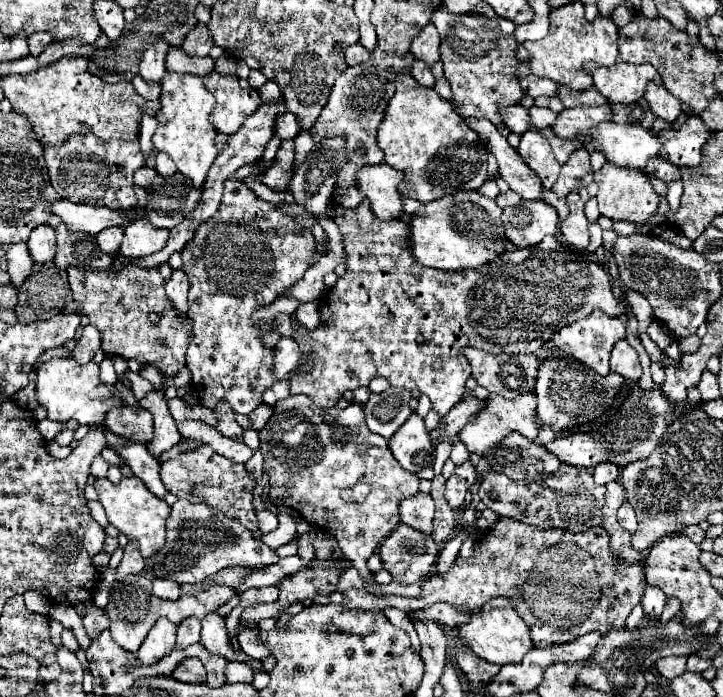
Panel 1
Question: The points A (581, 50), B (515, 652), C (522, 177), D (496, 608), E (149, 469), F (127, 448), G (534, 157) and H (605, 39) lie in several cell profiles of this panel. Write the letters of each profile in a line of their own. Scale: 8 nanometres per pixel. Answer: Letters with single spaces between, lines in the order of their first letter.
A H
B D
C
E F
G

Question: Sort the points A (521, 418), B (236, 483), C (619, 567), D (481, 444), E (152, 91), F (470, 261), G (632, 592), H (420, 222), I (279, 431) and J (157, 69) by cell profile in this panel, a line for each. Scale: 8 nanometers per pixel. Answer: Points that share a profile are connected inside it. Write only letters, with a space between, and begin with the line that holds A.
A D
B
C G
E
F H
I
J

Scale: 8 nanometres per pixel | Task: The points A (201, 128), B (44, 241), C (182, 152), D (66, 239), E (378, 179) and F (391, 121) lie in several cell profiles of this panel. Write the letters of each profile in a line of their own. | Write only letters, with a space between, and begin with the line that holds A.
A C
B
D
E
F

